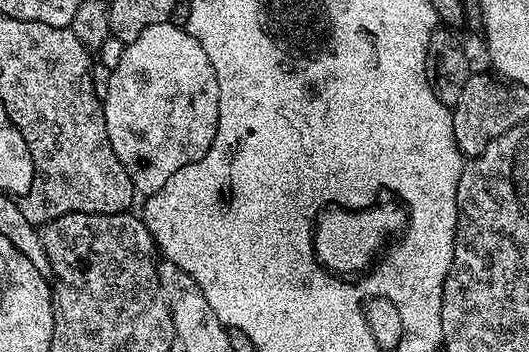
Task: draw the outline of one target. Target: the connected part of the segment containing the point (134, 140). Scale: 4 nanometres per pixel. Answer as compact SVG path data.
M172 21L163 24L151 24L151 28L147 28L147 32L143 32L139 36L139 40L126 45L119 64L109 72L109 87L107 88L107 96L103 99L105 119L107 120L107 136L111 140L111 148L115 148L115 156L119 156L127 176L131 176L134 191L141 196L159 192L159 188L163 188L163 184L167 184L167 180L171 180L171 176L175 176L175 172L179 172L179 168L183 168L192 162L198 162L203 156L207 156L217 131L219 84L215 80L215 68L211 68L211 60L207 60L207 52L203 52L203 44L199 44L199 40L195 40L195 36L191 36L184 25L173 25Z

